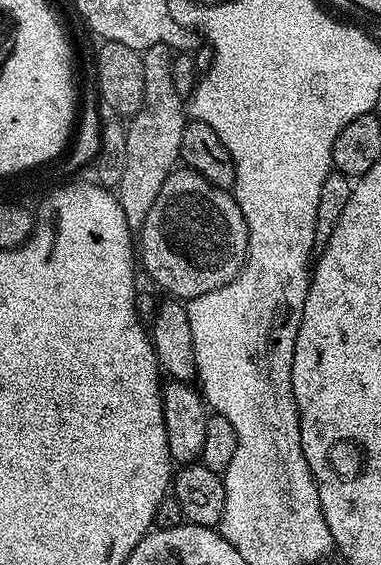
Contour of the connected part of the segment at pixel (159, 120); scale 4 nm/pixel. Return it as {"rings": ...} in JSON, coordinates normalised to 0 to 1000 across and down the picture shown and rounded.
{"rings":[[[417,76],[388,83],[370,97],[378,113],[375,177],[370,191],[344,207],[328,228],[331,280],[320,315],[304,331],[307,354],[349,407],[378,396],[425,324],[459,303],[472,283],[478,230],[493,214],[480,172],[465,166],[454,145],[457,88],[433,76]]]}

